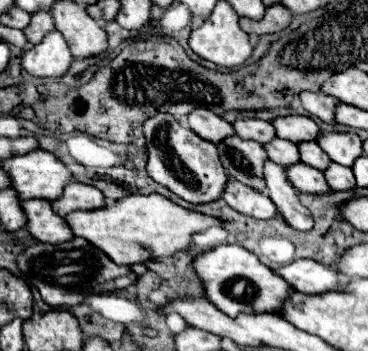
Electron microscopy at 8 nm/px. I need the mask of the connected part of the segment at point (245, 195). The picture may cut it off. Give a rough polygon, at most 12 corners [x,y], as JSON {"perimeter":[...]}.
{"perimeter":[[228,176],[222,198],[252,218],[268,220],[276,206],[266,194]]}

